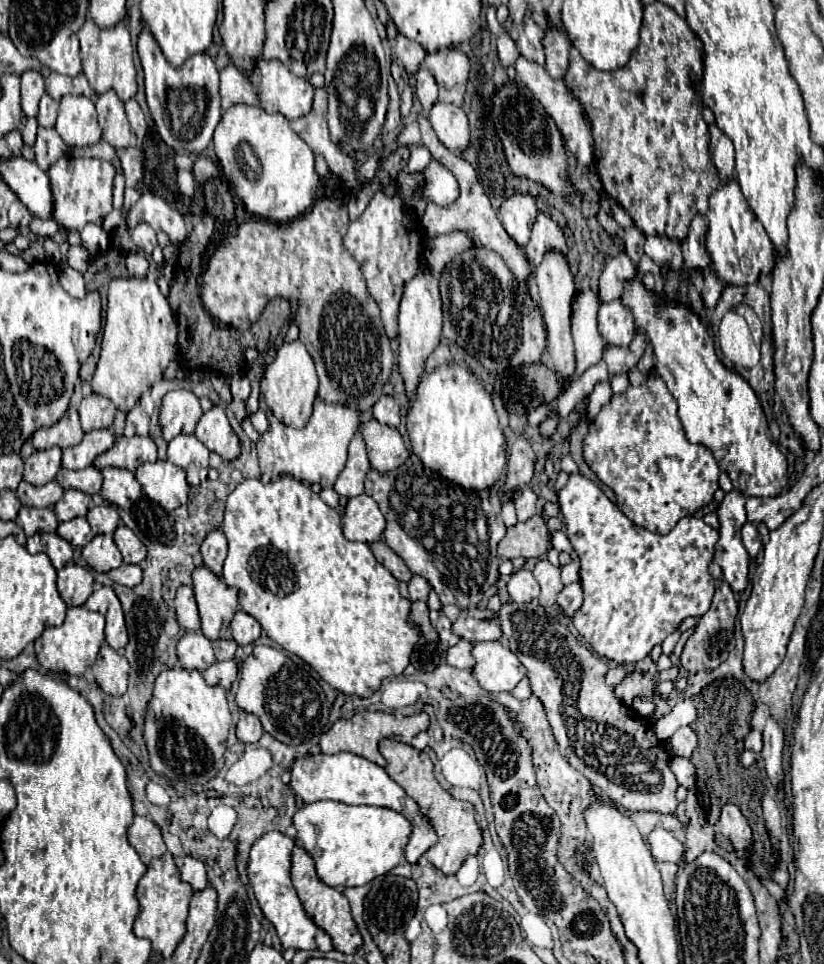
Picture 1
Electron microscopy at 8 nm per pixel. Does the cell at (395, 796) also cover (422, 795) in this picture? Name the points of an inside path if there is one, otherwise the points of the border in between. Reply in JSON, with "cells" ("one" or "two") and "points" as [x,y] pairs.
{"cells":"two","points":[[385,771],[415,801],[419,806],[419,811],[430,822]]}

